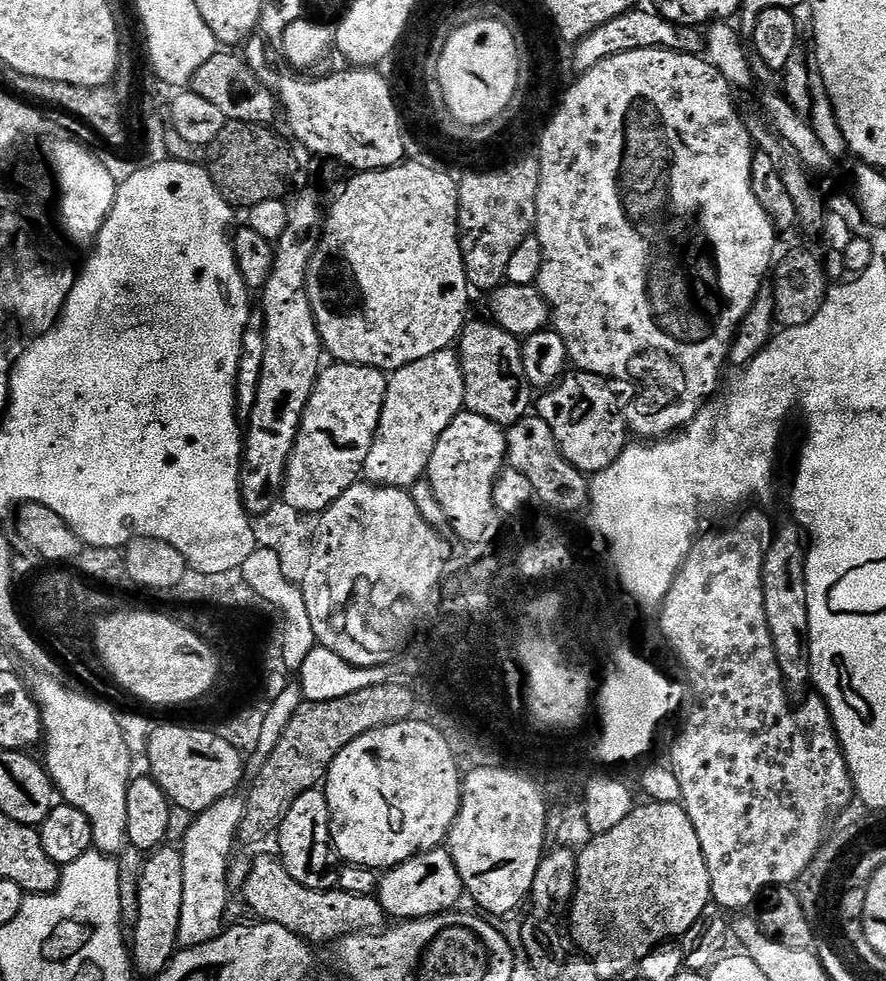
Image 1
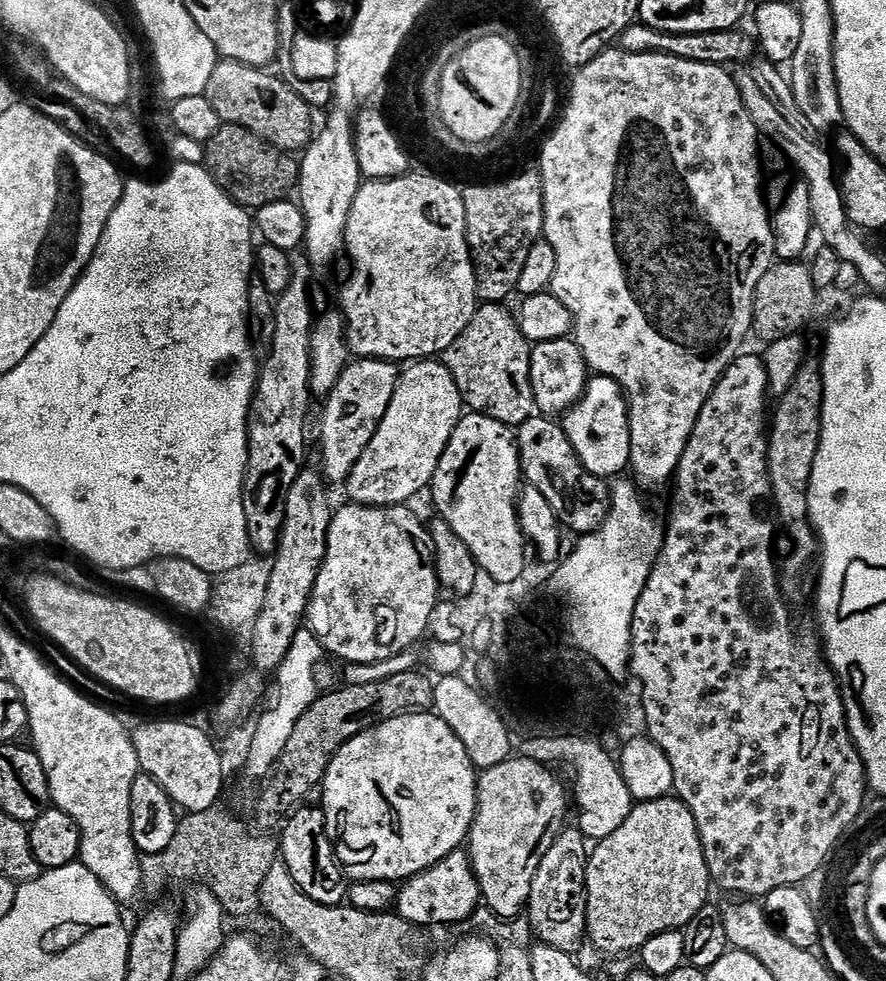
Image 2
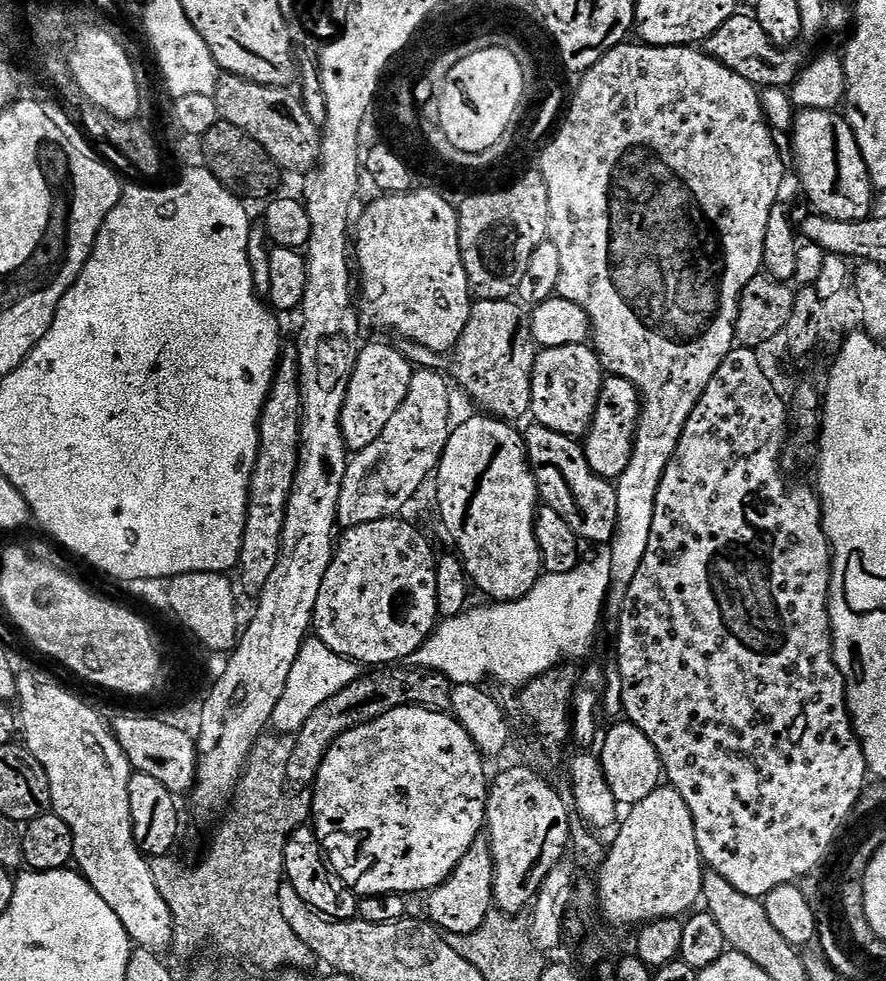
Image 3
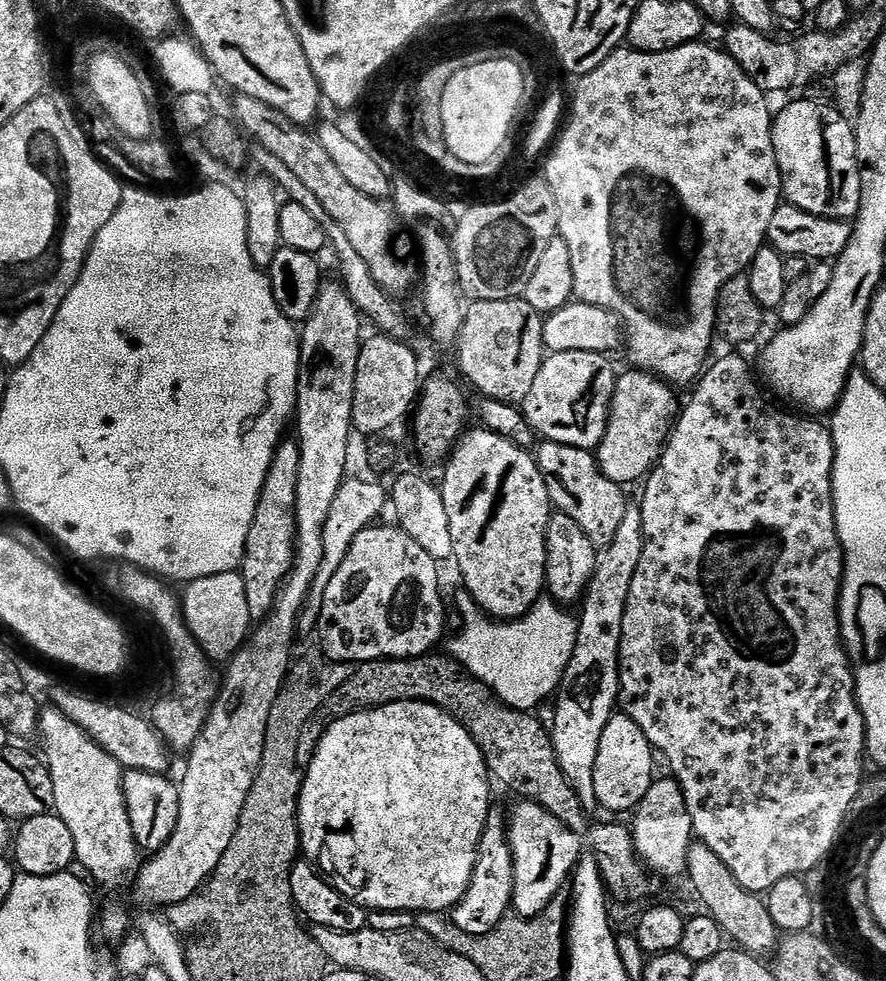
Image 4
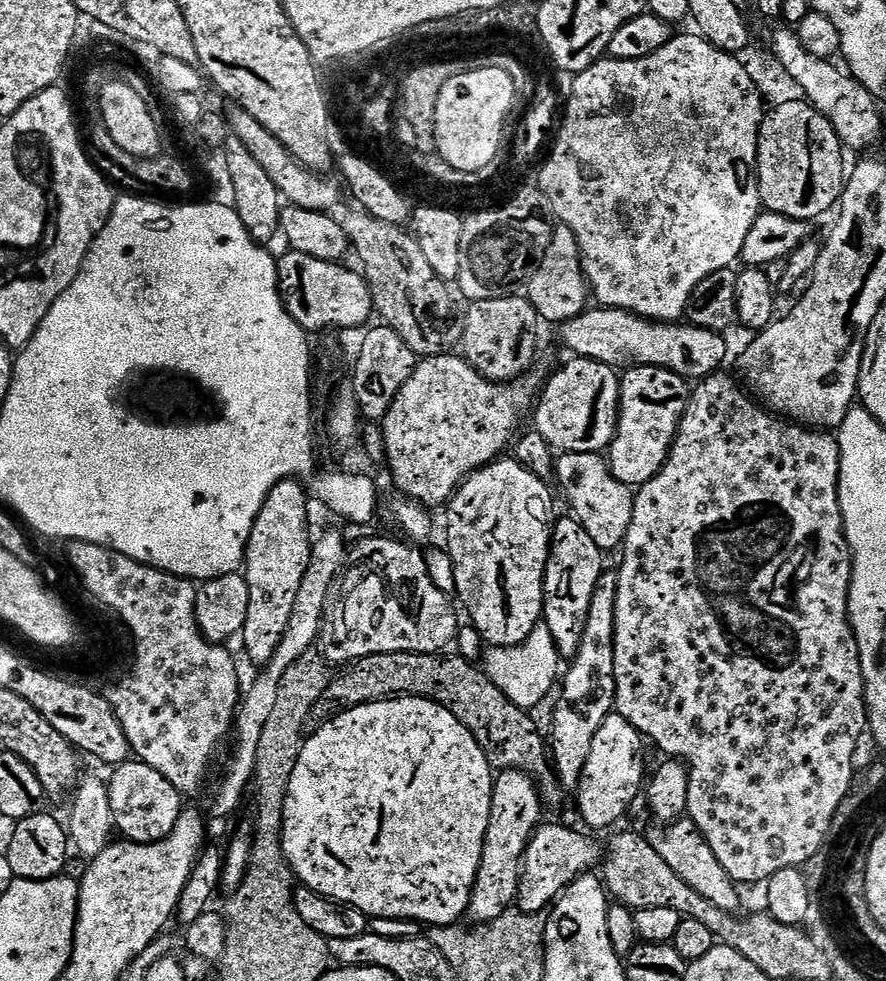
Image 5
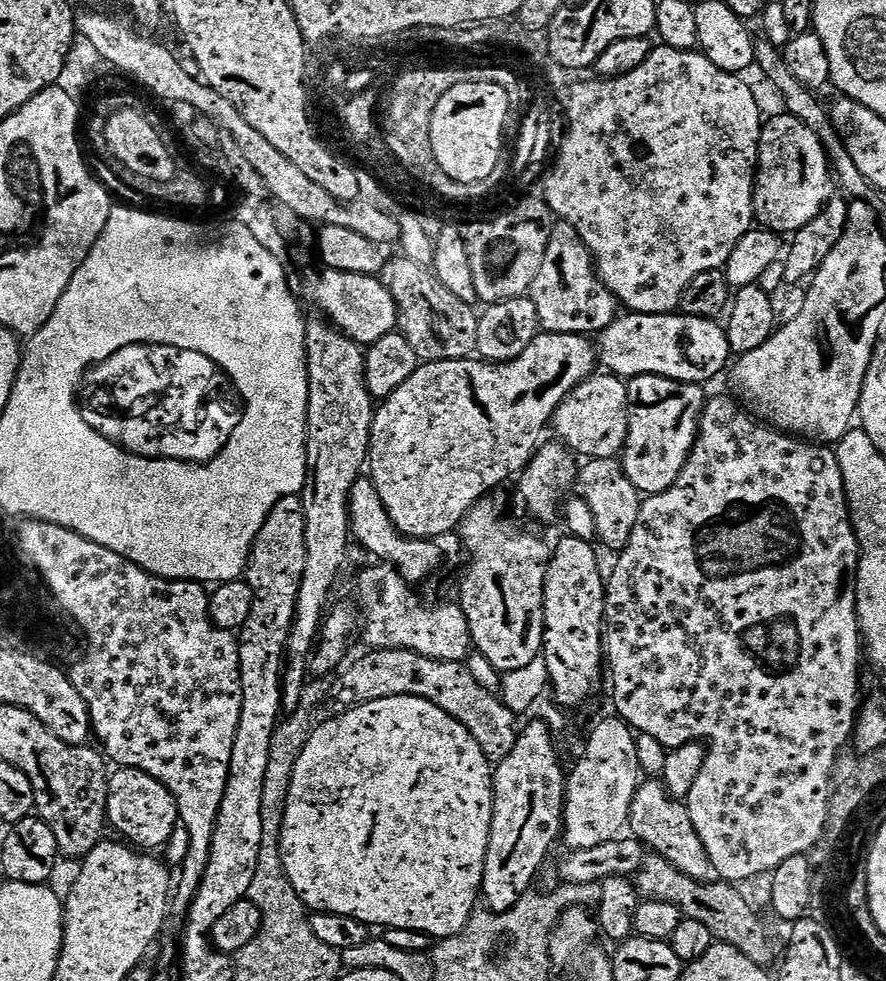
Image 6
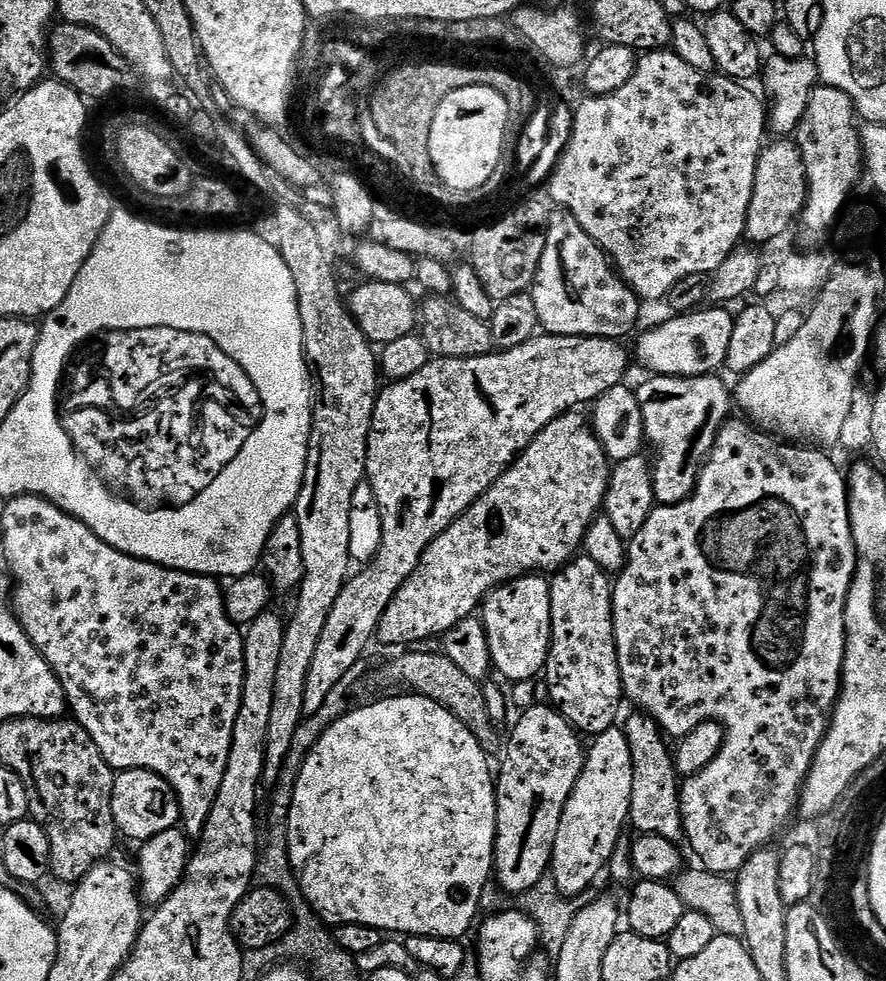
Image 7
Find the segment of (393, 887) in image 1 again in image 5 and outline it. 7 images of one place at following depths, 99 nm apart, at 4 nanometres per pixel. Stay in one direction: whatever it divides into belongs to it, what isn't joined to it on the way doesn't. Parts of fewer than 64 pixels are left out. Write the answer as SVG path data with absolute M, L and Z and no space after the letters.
M509 768L495 777L482 862L476 875L472 901L468 904L468 912L476 924L489 924L517 903L524 855L528 853L528 845L532 843L532 837L542 824L540 808L542 809L542 793L537 781L528 773Z

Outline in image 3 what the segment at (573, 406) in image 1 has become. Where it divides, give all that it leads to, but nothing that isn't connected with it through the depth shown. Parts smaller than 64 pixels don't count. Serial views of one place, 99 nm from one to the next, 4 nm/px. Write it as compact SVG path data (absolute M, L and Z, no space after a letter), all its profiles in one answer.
M609 375L600 391L600 401L592 419L588 435L583 437L584 453L594 470L603 480L615 482L622 470L630 466L630 456L636 441L636 427L640 421L640 389L626 378Z

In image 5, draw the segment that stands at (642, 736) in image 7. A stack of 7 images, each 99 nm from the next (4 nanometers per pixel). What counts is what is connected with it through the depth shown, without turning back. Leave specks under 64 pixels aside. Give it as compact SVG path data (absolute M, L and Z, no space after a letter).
M681 818L667 826L656 827L660 828L654 829L653 832L649 831L647 837L654 846L654 850L662 854L666 866L670 866L670 870L674 870L674 874L678 874L678 878L682 878L686 886L694 886L694 890L698 890L702 898L714 902L714 906L733 914L739 913L741 911L740 896L736 893L738 885L730 878L730 874L726 874L726 870L722 870L722 862L714 858L714 850L710 850L698 826L694 826L694 822L690 819Z

